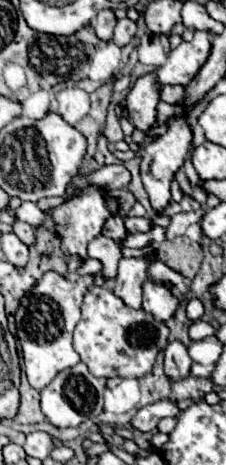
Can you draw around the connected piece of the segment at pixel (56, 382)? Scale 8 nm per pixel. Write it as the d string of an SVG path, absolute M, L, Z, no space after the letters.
M80 362L76 364L74 368L68 368L68 370L62 370L42 392L40 392L40 404L42 404L42 412L44 416L58 428L66 428L66 426L78 426L82 424L84 420L88 420L86 414L80 414L70 398L64 394L64 384L70 376L86 376L86 384L90 386L98 386L96 390L104 390L106 386L106 380L104 378L96 378L88 372L88 368Z

